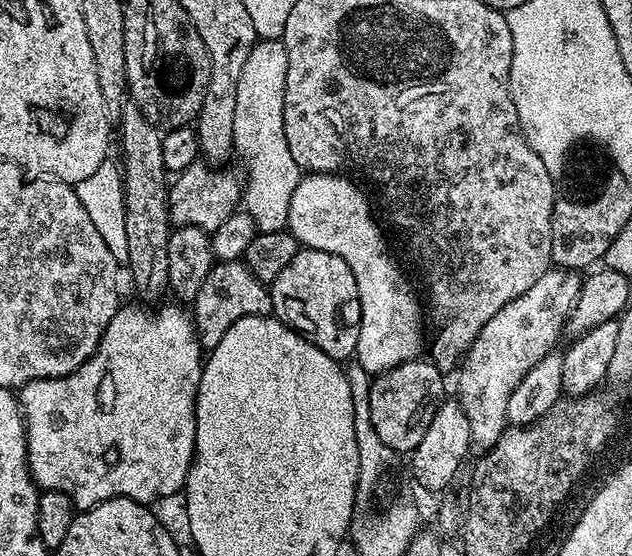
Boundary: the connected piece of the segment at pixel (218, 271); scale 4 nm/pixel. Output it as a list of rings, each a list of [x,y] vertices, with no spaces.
[[[243,260],[216,261],[210,275],[206,275],[206,283],[202,283],[202,291],[198,291],[196,300],[191,302],[190,312],[201,350],[210,351],[222,343],[222,335],[226,335],[238,319],[269,316],[272,313],[272,295],[269,286],[260,281]]]

